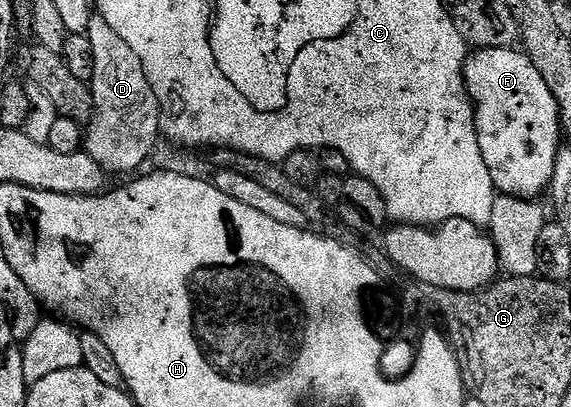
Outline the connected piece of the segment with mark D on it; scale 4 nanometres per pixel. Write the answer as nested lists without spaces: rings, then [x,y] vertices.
[[[93,17],[88,22],[87,35],[94,45],[94,77],[92,89],[92,118],[86,127],[86,150],[105,172],[139,172],[148,154],[161,138],[160,102],[142,69],[142,61],[134,49],[110,29],[106,19]]]

